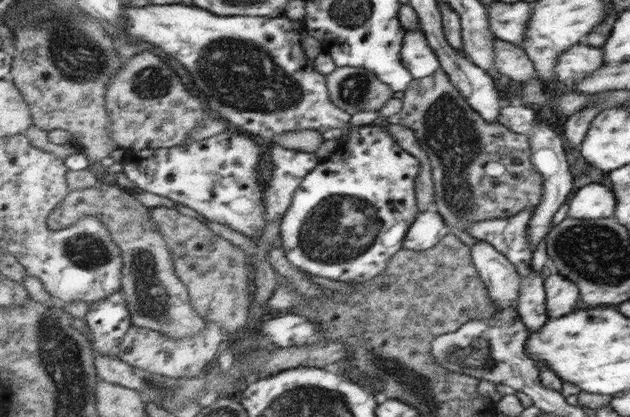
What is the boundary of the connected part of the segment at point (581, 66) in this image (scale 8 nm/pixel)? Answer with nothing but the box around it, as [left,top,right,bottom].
[555,43,604,90]

